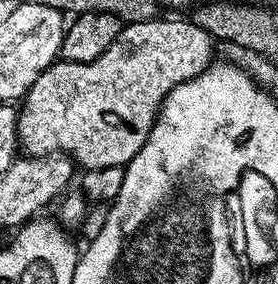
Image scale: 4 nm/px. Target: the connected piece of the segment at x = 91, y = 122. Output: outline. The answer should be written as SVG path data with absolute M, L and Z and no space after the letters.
M157 16L151 19L150 22L123 25L121 32L116 36L116 40L113 40L111 46L102 55L97 56L96 60L92 60L91 63L74 63L56 60L47 70L40 72L36 84L32 84L32 88L26 91L25 98L21 99L20 109L17 111L18 145L21 153L32 158L59 152L69 154L83 171L124 168L127 166L132 160L132 156L136 156L136 152L140 152L140 148L144 148L144 140L148 140L148 136L152 132L155 122L158 121L158 111L162 109L162 102L168 96L168 92L172 88L176 88L181 82L187 82L188 80L192 80L197 74L204 73L206 67L211 65L212 59L215 57L213 54L216 42L204 28L198 27L192 20L186 19L185 22L182 19L185 17L182 16L170 17L174 18Z

